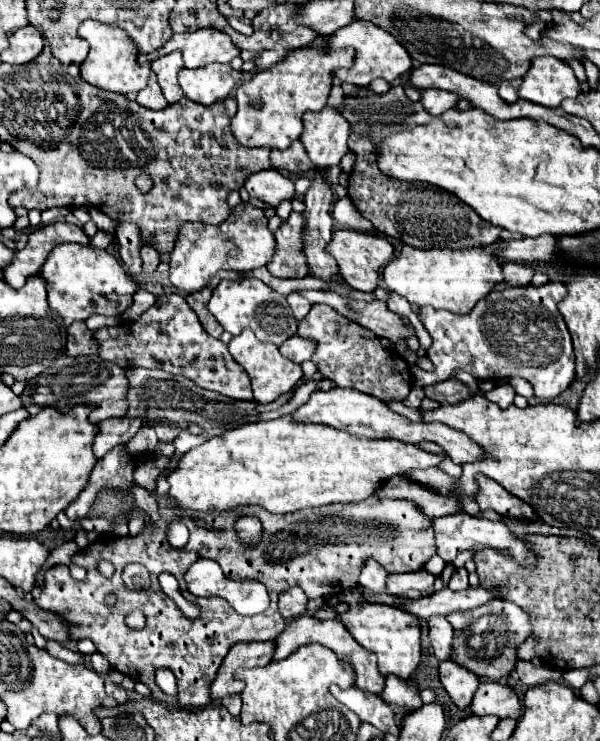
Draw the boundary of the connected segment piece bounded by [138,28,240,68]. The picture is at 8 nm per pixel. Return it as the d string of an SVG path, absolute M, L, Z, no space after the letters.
M202 28L190 34L174 34L162 48L150 54L139 55L138 61L151 63L174 50L180 50L184 54L186 68L200 68L202 64L210 62L230 62L240 54L226 34L212 28Z

